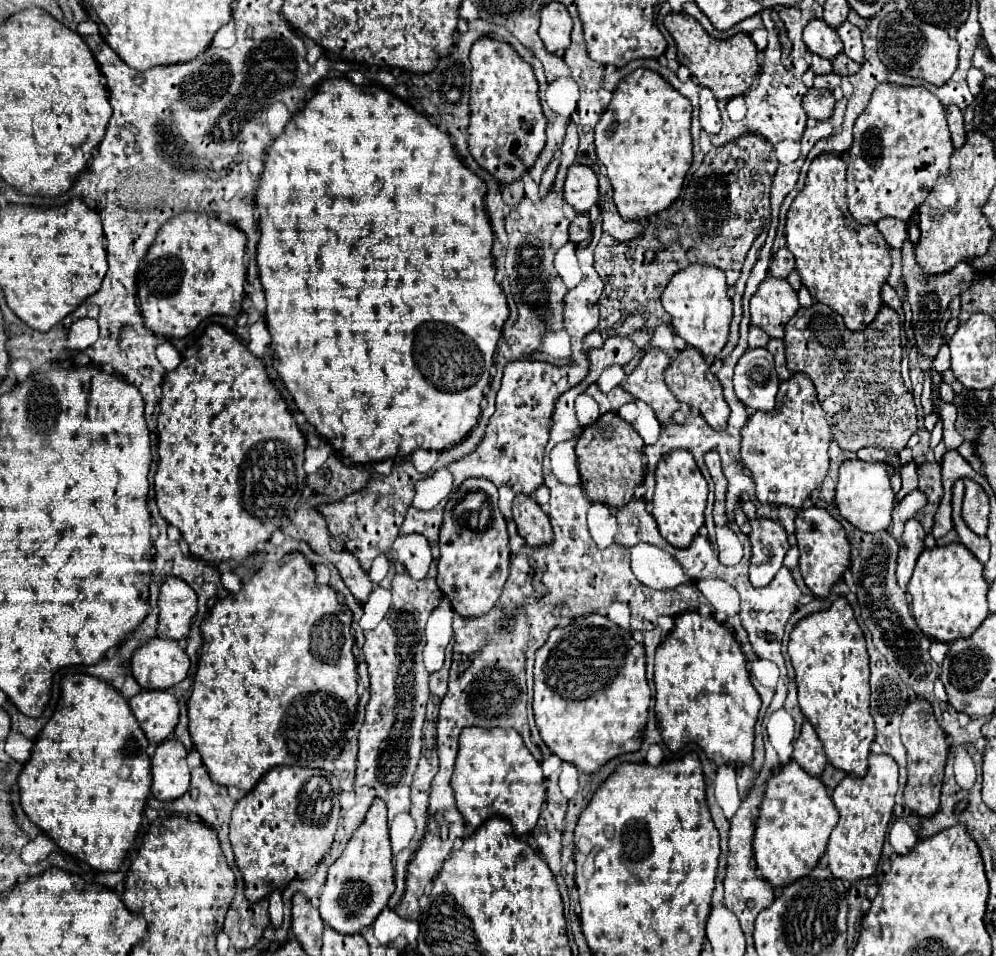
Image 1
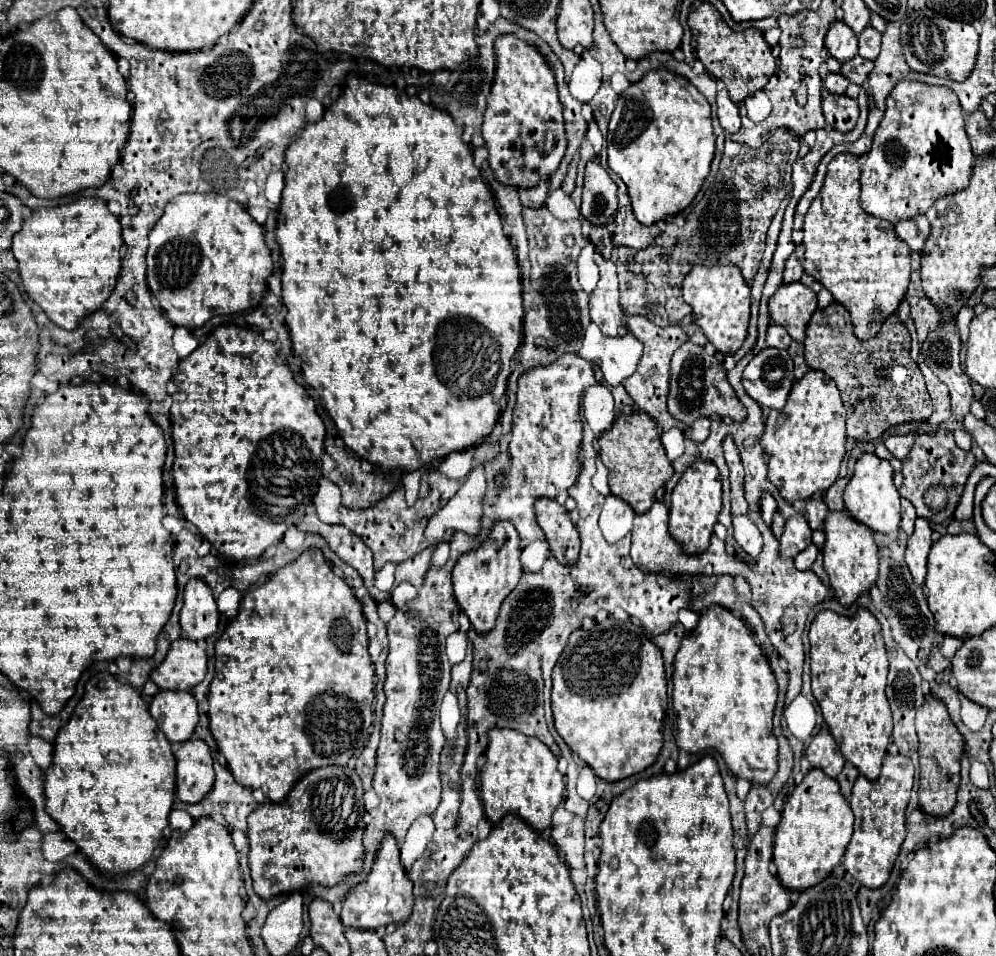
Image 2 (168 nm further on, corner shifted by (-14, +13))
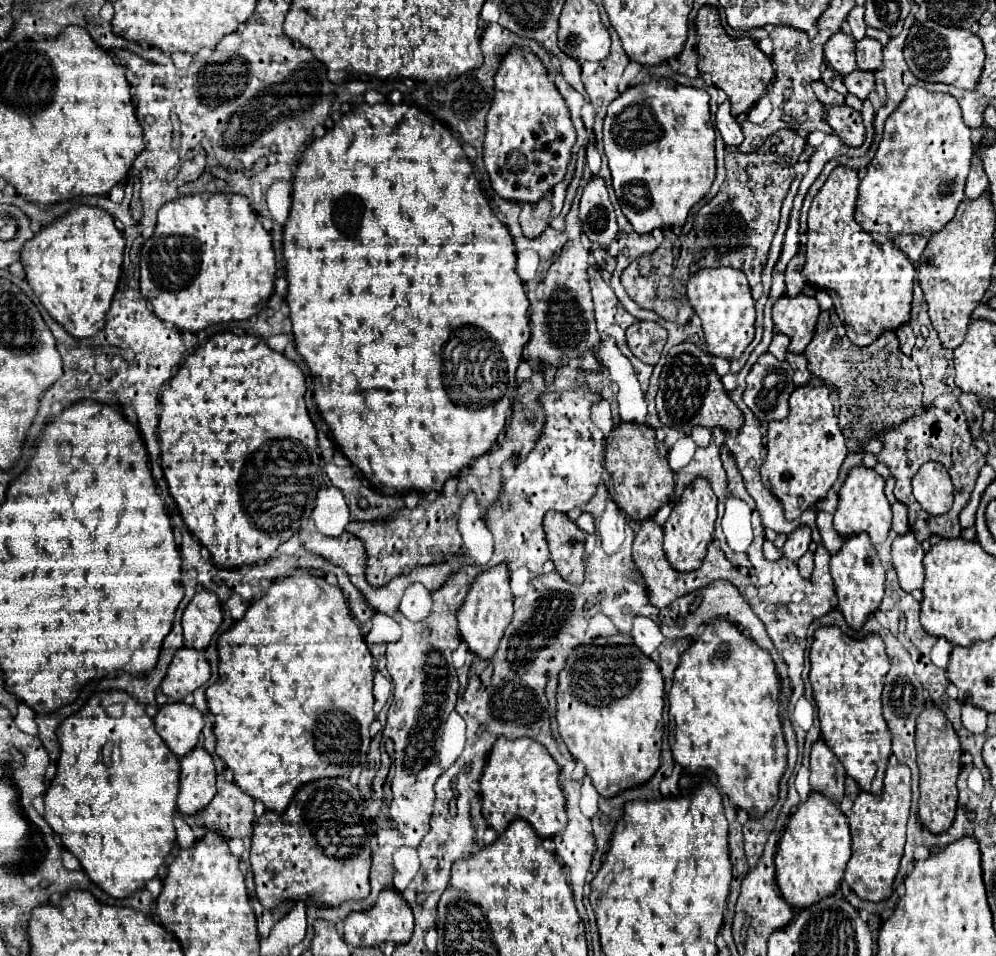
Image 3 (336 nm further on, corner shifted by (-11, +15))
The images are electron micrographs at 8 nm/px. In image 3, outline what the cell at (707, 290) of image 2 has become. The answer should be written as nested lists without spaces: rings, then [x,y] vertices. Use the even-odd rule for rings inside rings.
[[[704,268],[688,280],[688,300],[702,320],[708,352],[726,360],[740,358],[754,340],[754,298],[746,274],[734,268]]]

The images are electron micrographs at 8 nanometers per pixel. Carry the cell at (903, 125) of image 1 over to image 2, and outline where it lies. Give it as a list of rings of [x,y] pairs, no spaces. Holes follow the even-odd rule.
[[[899,80],[885,100],[885,114],[861,166],[861,206],[891,224],[925,214],[943,194],[963,190],[975,154],[965,134],[965,114],[947,86]]]

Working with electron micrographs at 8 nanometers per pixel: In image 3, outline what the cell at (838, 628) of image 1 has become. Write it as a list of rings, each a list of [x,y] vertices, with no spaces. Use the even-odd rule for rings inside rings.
[[[824,626],[824,628],[818,628],[816,634],[814,634],[814,644],[812,644],[812,650],[810,650],[810,664],[812,664],[810,682],[812,682],[814,700],[816,700],[816,706],[818,706],[822,740],[836,754],[836,758],[842,762],[846,776],[854,778],[856,784],[864,792],[880,796],[884,772],[888,768],[888,758],[892,754],[890,732],[888,732],[886,720],[882,716],[882,700],[880,700],[884,676],[890,668],[888,656],[884,652],[884,642],[876,634],[870,634],[864,640],[854,640],[854,638],[846,636],[836,626]]]

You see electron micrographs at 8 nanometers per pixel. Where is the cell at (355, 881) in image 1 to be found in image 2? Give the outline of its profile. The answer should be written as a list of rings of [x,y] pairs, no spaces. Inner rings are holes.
[[[387,832],[379,844],[375,862],[373,862],[371,872],[367,874],[365,882],[349,888],[349,892],[345,894],[343,906],[341,906],[341,922],[349,928],[361,928],[361,930],[377,930],[391,922],[401,924],[411,914],[411,906],[413,906],[411,888],[413,888],[413,884],[401,866],[399,844],[397,844],[395,836]]]

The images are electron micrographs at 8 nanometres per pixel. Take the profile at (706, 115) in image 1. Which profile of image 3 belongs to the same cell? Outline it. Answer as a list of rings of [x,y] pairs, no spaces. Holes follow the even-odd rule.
[[[726,100],[720,104],[718,114],[716,114],[716,128],[722,134],[722,140],[726,146],[740,146],[744,140],[744,134],[736,122],[736,118],[730,114],[730,102]]]

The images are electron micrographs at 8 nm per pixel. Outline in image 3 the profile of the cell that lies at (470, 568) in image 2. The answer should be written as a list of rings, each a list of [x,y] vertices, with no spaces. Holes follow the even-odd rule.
[[[504,564],[482,572],[474,580],[474,584],[458,612],[458,622],[460,622],[460,638],[466,642],[468,650],[474,652],[482,660],[490,660],[494,656],[494,652],[498,650],[498,642],[502,640],[504,630],[512,622],[510,572],[508,572],[508,568],[504,568]]]

